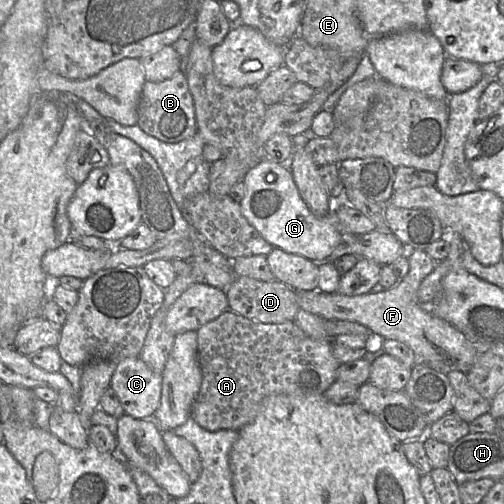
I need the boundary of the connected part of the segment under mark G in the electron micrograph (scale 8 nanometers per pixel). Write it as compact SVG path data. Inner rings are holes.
M268 157L248 171L243 183L246 192L240 202L241 212L274 248L321 263L339 245L343 234L337 211L339 201L343 199L330 198L328 213L323 217L315 216L300 196L288 165L279 164ZM269 173L275 174L274 182L266 180Z

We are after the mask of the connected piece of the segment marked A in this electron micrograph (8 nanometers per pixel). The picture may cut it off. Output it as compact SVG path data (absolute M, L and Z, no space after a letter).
M227 310L199 328L197 334L202 382L192 404L191 417L207 431L239 431L253 421L266 397L275 394L322 395L336 381L340 364L333 356L332 340L312 339L294 322L264 324Z

